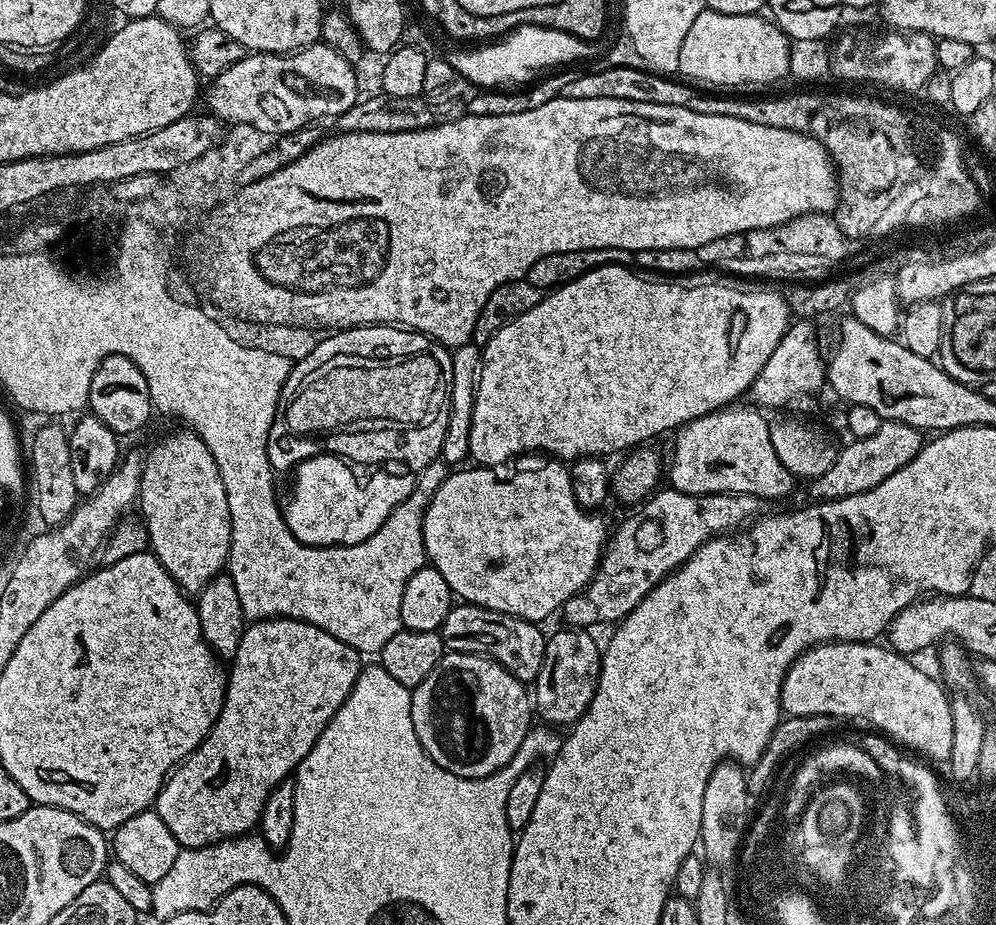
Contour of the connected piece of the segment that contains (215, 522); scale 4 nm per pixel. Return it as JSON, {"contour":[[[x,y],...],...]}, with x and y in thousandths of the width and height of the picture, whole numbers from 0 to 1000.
{"contour":[[[184,466],[167,468],[150,486],[149,494],[144,494],[139,550],[145,572],[149,575],[151,596],[159,603],[159,608],[163,608],[163,612],[167,612],[177,632],[185,637],[186,641],[198,642],[216,623],[226,617],[233,585],[233,565],[231,543],[227,543],[227,525],[223,525],[223,512],[219,508],[219,499],[215,499],[215,491],[207,486],[207,478],[203,478],[196,467]]]}

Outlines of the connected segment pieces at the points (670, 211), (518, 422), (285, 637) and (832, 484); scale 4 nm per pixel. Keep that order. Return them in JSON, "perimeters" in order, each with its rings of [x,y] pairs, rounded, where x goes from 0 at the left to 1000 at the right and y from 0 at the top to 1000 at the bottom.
{"perimeters":[[[[565,102],[556,105],[552,110],[544,110],[544,115],[536,115],[532,119],[524,119],[524,123],[467,123],[456,131],[447,134],[438,134],[434,138],[408,141],[407,143],[343,143],[338,142],[337,147],[329,147],[318,150],[311,163],[303,166],[295,175],[283,179],[275,188],[263,192],[259,197],[246,198],[238,206],[236,219],[229,224],[229,234],[221,238],[221,246],[217,246],[217,255],[221,255],[221,277],[213,281],[213,298],[208,298],[204,304],[209,311],[209,320],[224,336],[231,342],[236,336],[246,341],[257,343],[261,346],[280,346],[286,349],[298,350],[349,350],[352,355],[364,355],[388,350],[401,352],[411,357],[425,359],[427,363],[433,363],[435,368],[453,378],[463,376],[465,372],[473,369],[476,361],[476,352],[480,348],[480,339],[484,339],[484,331],[488,331],[488,322],[513,303],[525,303],[529,299],[532,288],[540,283],[540,279],[548,279],[548,275],[560,275],[561,272],[583,272],[584,270],[596,270],[597,268],[615,268],[616,270],[629,270],[633,274],[644,272],[645,270],[669,270],[670,268],[704,268],[709,262],[717,262],[717,257],[729,257],[737,253],[749,251],[760,251],[766,246],[776,246],[782,242],[793,240],[802,234],[811,234],[815,229],[824,231],[838,230],[839,225],[839,197],[841,201],[841,186],[837,181],[835,170],[822,151],[814,145],[789,141],[781,136],[761,136],[761,132],[749,132],[747,128],[733,128],[729,123],[701,123],[691,116],[665,115],[657,110],[633,110],[629,106],[572,106]]],[[[609,285],[584,296],[576,305],[551,315],[542,329],[536,331],[536,335],[528,335],[528,339],[516,344],[516,348],[504,352],[504,357],[500,357],[500,361],[496,361],[496,365],[485,373],[482,409],[476,430],[476,452],[472,452],[470,488],[471,494],[479,503],[508,502],[527,491],[549,491],[563,499],[575,499],[582,494],[610,495],[613,489],[627,491],[648,478],[655,478],[658,471],[663,471],[666,467],[674,468],[692,458],[694,454],[708,450],[710,445],[722,445],[724,441],[742,434],[739,431],[754,421],[765,396],[769,396],[773,383],[777,383],[781,370],[793,354],[793,336],[783,316],[746,316],[745,312],[734,311],[731,307],[691,308],[687,307],[691,305],[668,305],[663,301],[638,298],[635,292],[624,285]]],[[[266,668],[254,670],[246,678],[242,693],[239,694],[238,705],[231,712],[233,723],[230,721],[227,726],[225,762],[215,781],[215,785],[207,794],[205,801],[188,819],[177,827],[175,834],[165,844],[165,849],[161,851],[160,858],[157,859],[155,877],[162,882],[164,889],[170,894],[171,902],[175,902],[175,906],[180,910],[182,918],[205,917],[209,912],[219,912],[223,908],[248,904],[260,892],[263,871],[267,871],[267,863],[271,858],[271,854],[275,854],[275,850],[279,850],[279,845],[290,842],[296,836],[297,830],[303,824],[303,819],[307,819],[307,815],[311,815],[315,802],[321,797],[323,789],[331,781],[331,776],[335,776],[335,772],[343,763],[343,759],[347,759],[347,755],[352,750],[355,737],[359,733],[363,721],[363,715],[361,714],[363,714],[362,706],[357,705],[351,698],[347,698],[347,694],[339,694],[339,690],[335,690],[335,685],[327,685],[327,681],[302,670]]],[[[889,454],[873,474],[856,475],[851,479],[855,480],[849,481],[844,486],[843,494],[812,522],[816,522],[811,528],[816,542],[844,541],[850,536],[872,532],[882,525],[882,521],[890,521],[890,517],[894,517],[898,508],[906,508],[906,504],[913,502],[924,490],[930,476],[925,464],[910,461],[901,454]]]]}

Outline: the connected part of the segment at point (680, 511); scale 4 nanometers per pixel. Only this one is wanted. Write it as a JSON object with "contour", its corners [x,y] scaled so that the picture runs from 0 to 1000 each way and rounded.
{"contour":[[[674,525],[664,526],[646,542],[640,558],[629,559],[616,571],[590,635],[566,652],[565,674],[586,681],[598,669],[626,670],[668,623],[689,609],[697,595],[710,584],[750,568],[764,552],[763,548],[764,542],[758,536],[740,536],[737,532],[689,534]]]}

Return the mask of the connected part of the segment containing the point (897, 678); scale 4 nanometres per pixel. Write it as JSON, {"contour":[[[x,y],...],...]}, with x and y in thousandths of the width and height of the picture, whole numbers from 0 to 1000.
{"contour":[[[836,694],[812,701],[787,730],[784,766],[791,774],[852,774],[855,778],[868,778],[901,805],[933,823],[955,823],[960,790],[954,772],[956,757],[948,749],[949,741],[939,730],[931,731],[922,719],[915,718],[911,708],[885,696]]]}

